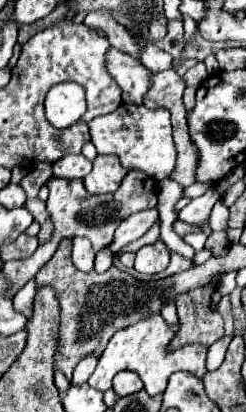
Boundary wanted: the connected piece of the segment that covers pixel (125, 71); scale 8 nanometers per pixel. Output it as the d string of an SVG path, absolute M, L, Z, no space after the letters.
M110 48L106 54L106 70L120 84L126 104L142 104L142 96L150 86L150 70L132 56Z

